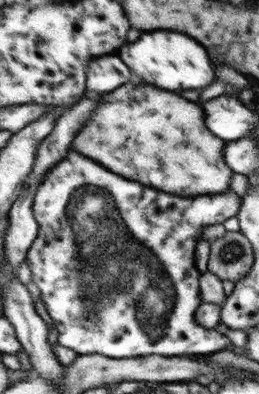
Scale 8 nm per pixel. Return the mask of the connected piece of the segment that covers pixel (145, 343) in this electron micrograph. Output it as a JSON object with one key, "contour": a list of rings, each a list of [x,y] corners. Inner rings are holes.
{"contour":[[[71,150],[61,162],[45,171],[36,187],[31,212],[38,231],[26,250],[24,262],[29,268],[31,282],[39,290],[37,296],[57,330],[57,344],[69,348],[73,356],[99,354],[117,359],[145,355],[208,358],[229,346],[227,337],[215,330],[207,330],[196,320],[201,299],[193,248],[195,238],[204,226],[222,224],[236,216],[241,200],[235,192],[229,189],[216,195],[197,195],[193,200],[171,196],[115,176],[93,160]],[[125,212],[137,212],[145,224],[129,224]],[[119,270],[123,270],[123,276],[115,274]]]}

